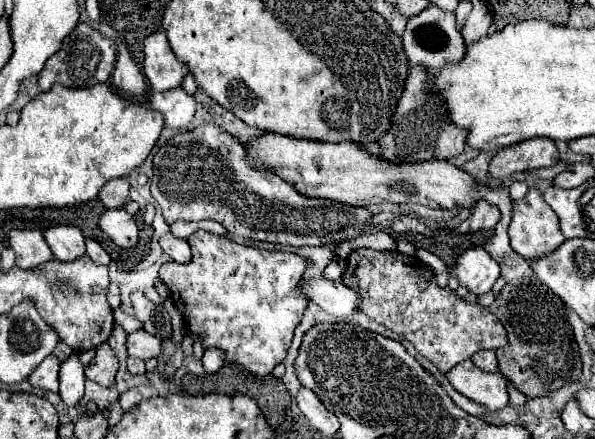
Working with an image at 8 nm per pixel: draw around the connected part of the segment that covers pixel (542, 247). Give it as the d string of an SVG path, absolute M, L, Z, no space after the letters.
M530 186L524 198L512 202L512 222L508 226L508 236L510 236L510 246L522 256L522 258L540 258L558 248L566 238L560 232L558 226L558 216L556 212L542 200L542 192L536 186Z

